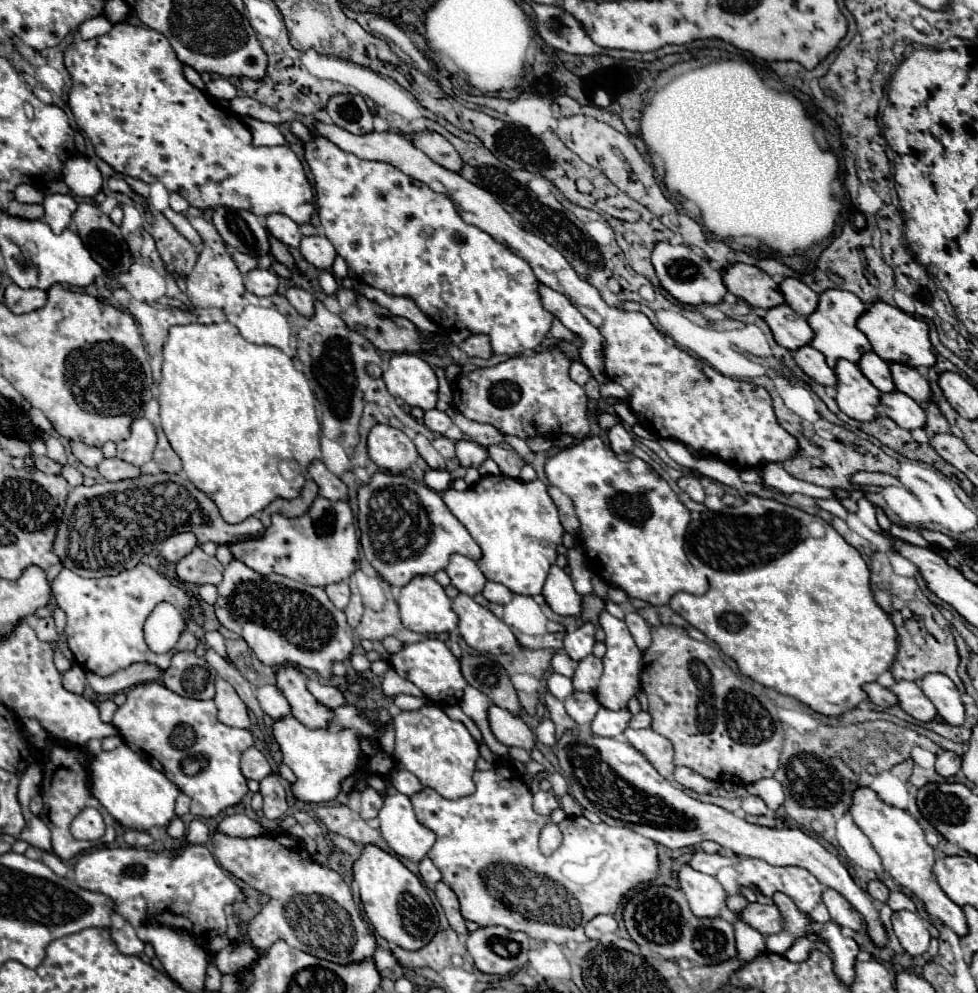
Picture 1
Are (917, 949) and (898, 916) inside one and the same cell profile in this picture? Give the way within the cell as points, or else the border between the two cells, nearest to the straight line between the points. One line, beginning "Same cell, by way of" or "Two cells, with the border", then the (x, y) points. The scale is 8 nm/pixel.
Same cell, by way of (902, 936)

